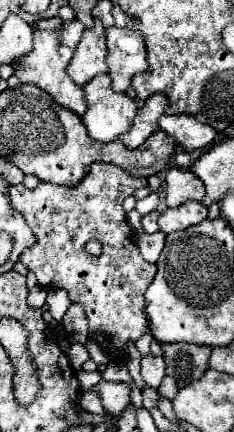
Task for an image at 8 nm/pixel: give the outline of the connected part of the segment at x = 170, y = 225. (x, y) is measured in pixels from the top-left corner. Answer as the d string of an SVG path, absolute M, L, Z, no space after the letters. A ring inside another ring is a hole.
M187 201L179 207L167 209L161 217L159 217L159 229L163 233L173 233L179 229L187 229L191 225L197 225L201 221L207 219L207 207L199 201Z

